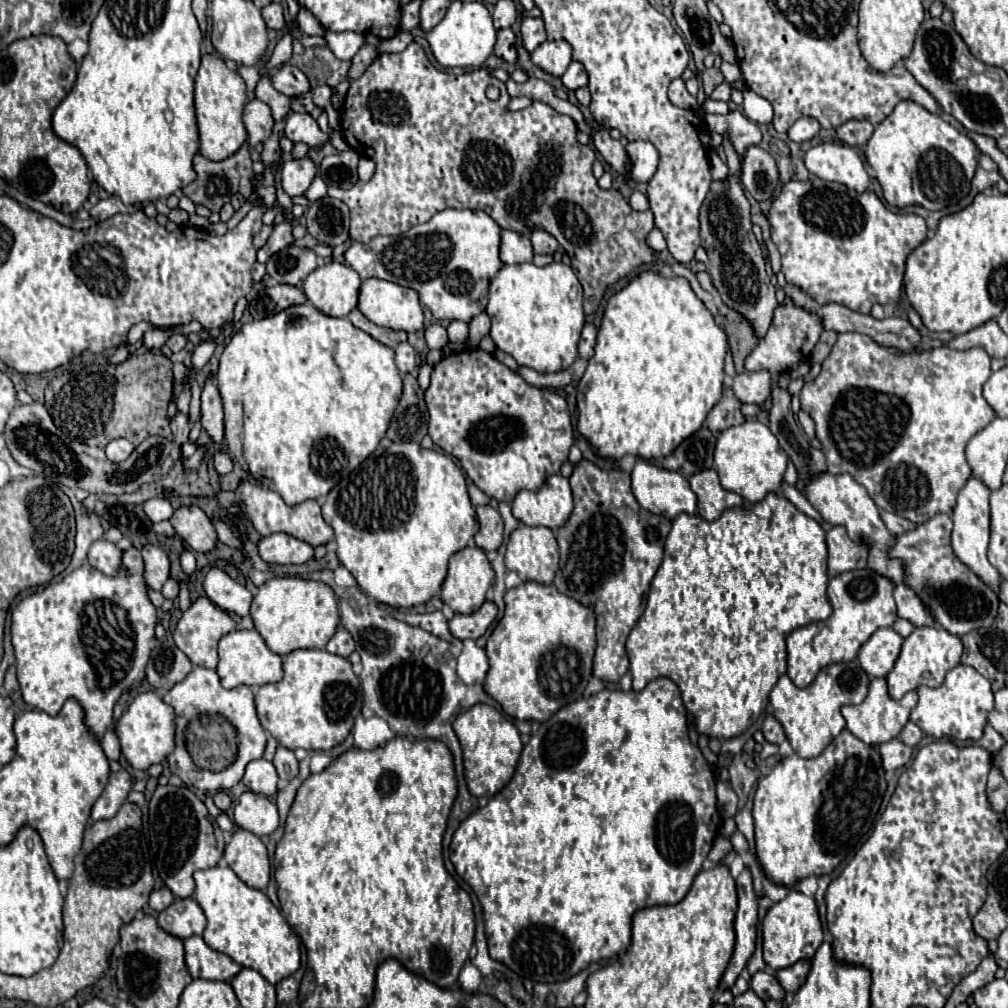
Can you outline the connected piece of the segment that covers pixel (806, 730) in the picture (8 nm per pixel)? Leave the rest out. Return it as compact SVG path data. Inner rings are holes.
M858 660L840 662L828 666L826 672L820 672L808 688L794 686L786 674L780 676L770 692L770 704L774 706L774 718L782 724L794 752L802 758L814 758L842 732L846 722L840 708L844 704L860 704L868 694L868 686L868 674L860 668Z

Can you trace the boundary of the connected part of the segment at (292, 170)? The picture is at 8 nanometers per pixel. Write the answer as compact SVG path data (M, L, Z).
M308 156L282 164L282 186L292 198L302 196L308 190L314 176L316 176L316 164Z

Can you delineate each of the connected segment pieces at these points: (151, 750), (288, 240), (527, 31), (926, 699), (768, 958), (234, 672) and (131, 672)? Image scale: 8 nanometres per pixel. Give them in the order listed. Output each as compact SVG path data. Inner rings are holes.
M142 692L132 698L128 708L124 710L122 718L118 720L116 734L120 738L122 754L136 770L146 770L152 764L162 762L174 750L174 728L176 728L176 714L170 704L166 704L154 692Z
M290 222L276 224L274 230L272 230L272 234L270 234L270 238L268 238L268 242L258 250L258 262L264 264L272 254L276 254L284 246L292 244L292 240L294 238L292 238L292 226L290 226Z
M524 18L522 20L522 38L524 38L526 50L534 52L546 40L546 30L542 24L542 18Z
M956 666L946 674L946 680L938 688L918 688L918 704L910 714L910 720L928 736L954 738L954 740L980 740L986 726L986 716L994 708L994 694L990 682L970 666Z
M790 890L790 894L784 900L780 900L778 904L774 904L762 920L764 962L774 972L792 966L798 960L812 958L816 954L818 946L822 944L822 940L824 940L824 932L822 932L822 924L818 918L816 902L814 902L814 898L810 898L802 892Z
M232 630L230 634L226 634L218 644L218 656L220 662L216 670L224 688L236 688L240 684L262 686L282 680L282 658L266 646L256 630Z
M130 548L124 552L122 560L128 572L120 572L118 576L110 578L90 564L84 564L72 574L64 576L60 582L46 586L42 592L22 598L12 610L12 645L24 702L50 716L56 716L68 698L76 698L86 712L88 728L98 738L104 736L108 724L112 722L112 710L122 694L122 688L134 688L144 678L146 662L156 644L156 608L146 596L148 588L142 576L142 556L136 548Z

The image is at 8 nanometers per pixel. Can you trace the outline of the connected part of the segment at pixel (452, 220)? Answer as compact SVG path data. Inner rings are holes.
M442 210L434 214L428 222L416 224L408 232L400 236L376 236L368 244L354 242L346 252L344 260L352 266L362 280L366 278L382 278L396 282L400 286L414 288L420 294L420 302L430 308L434 318L438 320L462 320L470 322L476 314L484 312L488 302L488 284L502 268L502 260L498 256L500 248L500 232L502 228L482 210Z

